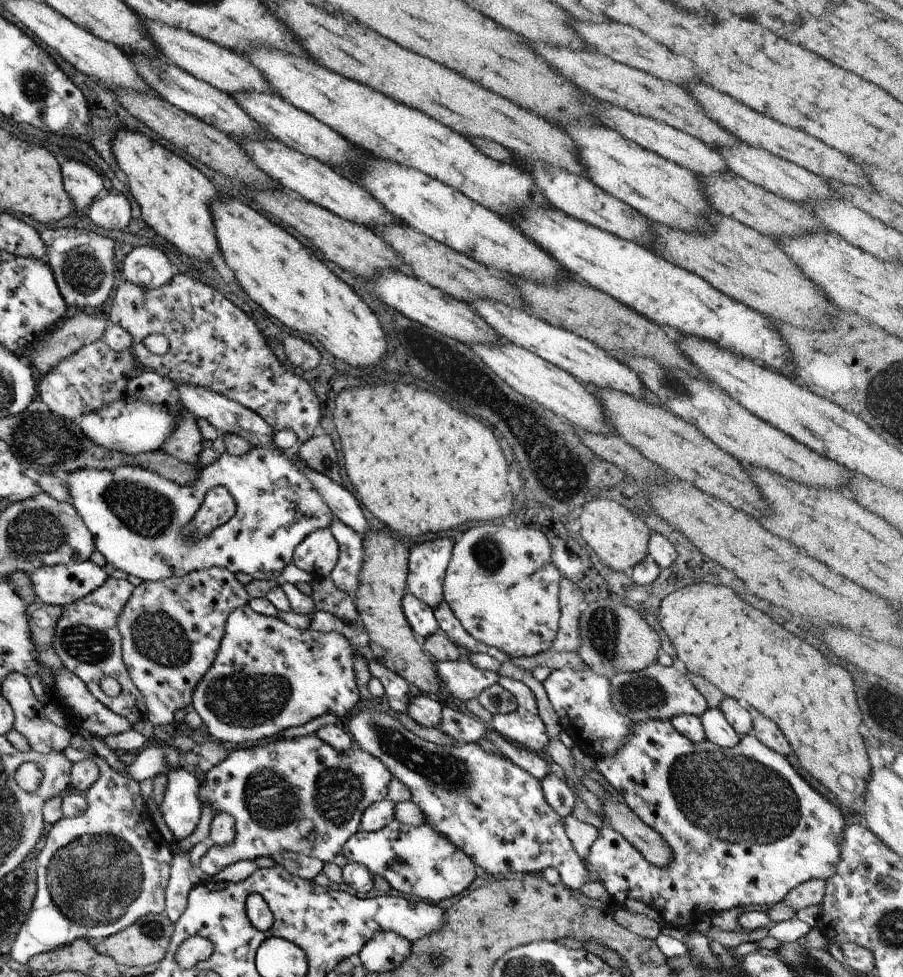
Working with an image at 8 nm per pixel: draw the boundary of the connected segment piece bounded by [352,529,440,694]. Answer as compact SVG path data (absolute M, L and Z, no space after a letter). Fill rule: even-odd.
M365 531L362 536L362 563L358 572L358 587L354 590L354 605L358 612L358 621L368 634L368 647L374 657L390 671L395 671L404 678L410 688L437 694L440 680L431 660L422 646L413 638L412 630L401 610L401 599L406 593L406 576L408 573L408 550L400 540L395 540L385 532ZM393 657L404 658L404 670L393 667Z

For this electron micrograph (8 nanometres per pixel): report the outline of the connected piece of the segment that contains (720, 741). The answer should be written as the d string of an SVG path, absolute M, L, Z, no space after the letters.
M708 708L699 716L704 738L717 746L732 747L740 737L717 708Z

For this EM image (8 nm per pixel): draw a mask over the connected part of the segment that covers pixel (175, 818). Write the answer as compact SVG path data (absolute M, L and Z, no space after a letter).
M179 766L164 773L166 774L166 786L159 812L167 825L170 839L179 842L194 831L200 819L202 804L199 802L196 793L200 784L195 776L185 769L179 768Z

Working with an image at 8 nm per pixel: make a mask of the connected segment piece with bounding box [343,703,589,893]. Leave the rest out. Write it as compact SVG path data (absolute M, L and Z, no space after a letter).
M363 703L359 708L355 708L353 714L343 728L351 736L352 742L355 742L357 746L366 753L371 754L375 758L378 758L385 768L391 773L392 778L400 780L410 792L410 801L417 806L418 810L422 812L424 816L424 822L427 823L436 833L443 835L456 849L462 850L470 859L471 862L477 867L479 872L489 872L489 878L498 878L505 876L520 875L522 873L535 873L540 874L544 868L555 868L560 876L560 883L574 893L577 889L588 880L588 872L585 870L584 864L580 856L576 853L576 850L572 847L570 840L564 831L563 820L560 816L545 802L542 795L542 788L540 780L531 776L528 772L525 772L522 768L519 768L516 764L513 764L508 758L496 755L493 753L485 752L479 742L468 743L453 743L452 745L435 745L429 741L417 737L411 733L405 727L399 724L395 716L389 716L387 712L377 712L377 710L369 710Z

